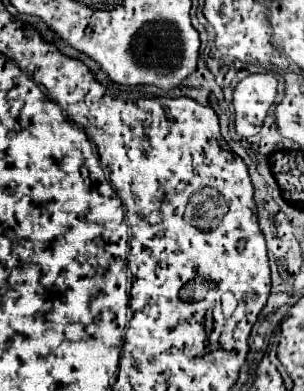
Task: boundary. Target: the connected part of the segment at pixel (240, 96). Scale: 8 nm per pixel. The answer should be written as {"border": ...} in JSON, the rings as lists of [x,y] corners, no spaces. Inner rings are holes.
{"border":[[[271,73],[247,75],[233,91],[235,131],[247,139],[259,133],[263,119],[277,95],[277,79]]]}

